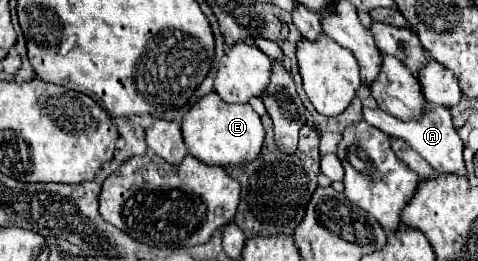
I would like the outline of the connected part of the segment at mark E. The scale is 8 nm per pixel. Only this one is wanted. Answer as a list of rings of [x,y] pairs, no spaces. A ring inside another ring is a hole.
[[[210,92],[202,96],[188,112],[182,116],[182,136],[188,148],[188,154],[194,158],[214,164],[214,166],[228,166],[228,164],[242,164],[252,162],[264,140],[264,128],[260,116],[246,104],[228,104],[218,94]]]

